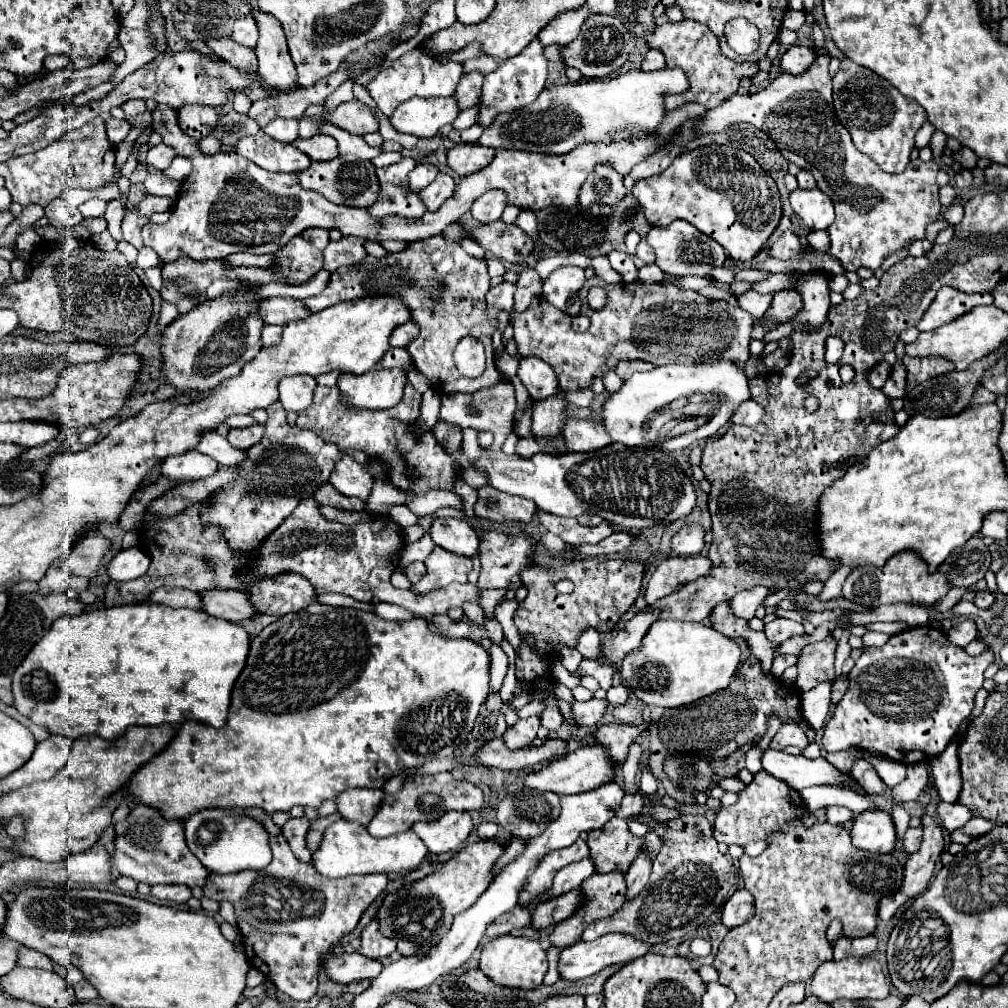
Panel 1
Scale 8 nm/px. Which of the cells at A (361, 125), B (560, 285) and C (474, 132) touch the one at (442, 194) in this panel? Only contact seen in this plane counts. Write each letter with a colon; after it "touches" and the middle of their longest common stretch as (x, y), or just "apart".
A: apart
B: apart
C: apart

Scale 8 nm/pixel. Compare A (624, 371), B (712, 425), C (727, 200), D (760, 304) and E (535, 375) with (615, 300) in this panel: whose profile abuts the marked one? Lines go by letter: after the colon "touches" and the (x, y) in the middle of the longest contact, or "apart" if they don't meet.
A: touches (634, 359)
B: touches (697, 363)
C: apart
D: touches (747, 312)
E: touches (548, 364)

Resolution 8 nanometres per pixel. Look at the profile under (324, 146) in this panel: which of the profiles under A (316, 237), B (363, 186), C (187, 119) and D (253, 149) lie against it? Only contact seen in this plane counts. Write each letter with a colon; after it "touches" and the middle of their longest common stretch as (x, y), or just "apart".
A: apart
B: touches (325, 160)
C: apart
D: touches (302, 151)

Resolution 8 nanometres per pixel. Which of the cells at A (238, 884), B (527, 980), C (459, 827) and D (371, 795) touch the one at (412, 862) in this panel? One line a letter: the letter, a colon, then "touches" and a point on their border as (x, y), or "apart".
A: touches (348, 875)
B: apart
C: touches (421, 841)
D: touches (354, 821)

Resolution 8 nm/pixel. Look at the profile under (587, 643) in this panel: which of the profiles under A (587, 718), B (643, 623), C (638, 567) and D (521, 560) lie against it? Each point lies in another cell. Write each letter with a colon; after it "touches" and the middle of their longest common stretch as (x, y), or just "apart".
A: apart
B: touches (606, 657)
C: touches (585, 630)
D: apart

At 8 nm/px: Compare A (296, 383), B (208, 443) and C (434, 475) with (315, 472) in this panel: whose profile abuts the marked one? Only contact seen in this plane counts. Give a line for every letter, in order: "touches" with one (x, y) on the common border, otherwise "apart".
A: touches (282, 405)
B: touches (244, 459)
C: touches (320, 437)

